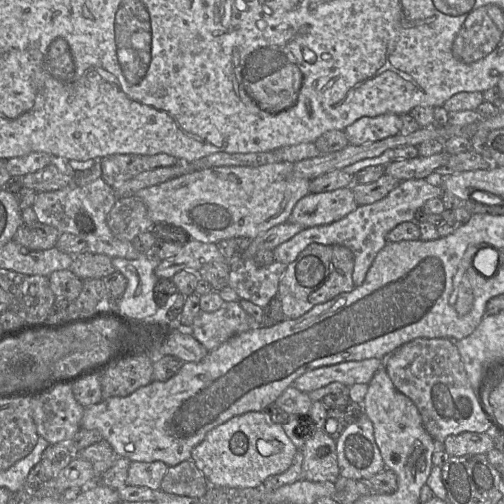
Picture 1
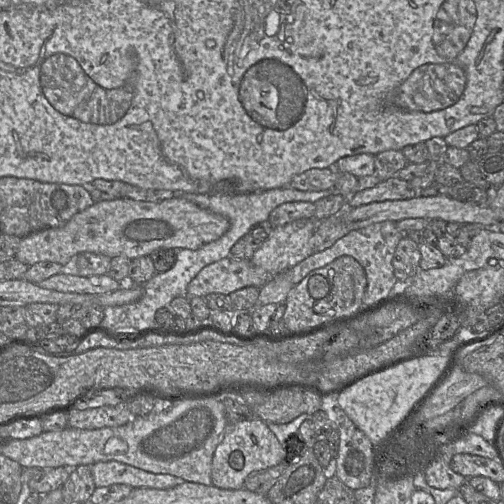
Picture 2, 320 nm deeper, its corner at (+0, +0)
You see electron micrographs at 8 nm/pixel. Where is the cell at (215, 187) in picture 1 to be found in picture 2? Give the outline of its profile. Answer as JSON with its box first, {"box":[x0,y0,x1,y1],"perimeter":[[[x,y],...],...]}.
{"box":[15,197,229,267],"perimeter":[[[182,197],[159,202],[115,198],[95,202],[63,226],[25,236],[15,257],[29,267],[39,262],[55,262],[63,266],[73,256],[83,252],[102,254],[111,259],[126,256],[133,260],[158,249],[196,250],[219,239],[229,227],[226,217],[200,208]]]}

